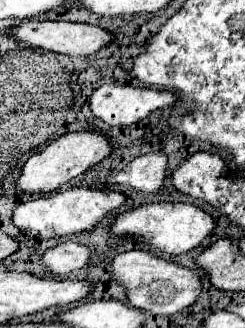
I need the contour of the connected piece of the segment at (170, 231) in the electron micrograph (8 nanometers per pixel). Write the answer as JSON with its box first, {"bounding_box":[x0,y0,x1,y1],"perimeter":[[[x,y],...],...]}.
{"bounding_box":[112,203,216,255],"perimeter":[[[152,203],[152,205],[142,205],[138,209],[126,211],[118,215],[112,223],[112,233],[116,235],[128,235],[128,237],[146,237],[146,245],[152,249],[166,251],[170,255],[180,255],[196,249],[206,237],[212,235],[216,227],[216,219],[202,211],[196,205],[190,203]]]}

